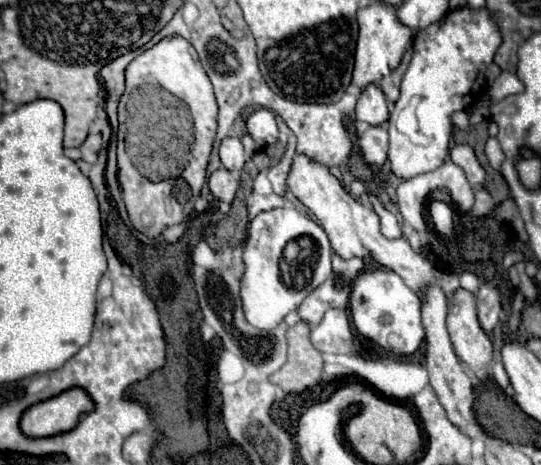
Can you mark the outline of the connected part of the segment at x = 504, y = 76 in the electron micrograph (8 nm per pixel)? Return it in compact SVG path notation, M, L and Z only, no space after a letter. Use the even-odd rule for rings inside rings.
M501 72L501 76L493 82L489 94L491 94L491 100L493 102L501 102L503 98L507 98L511 94L519 94L523 90L525 90L525 86L523 86L523 82L515 74Z

